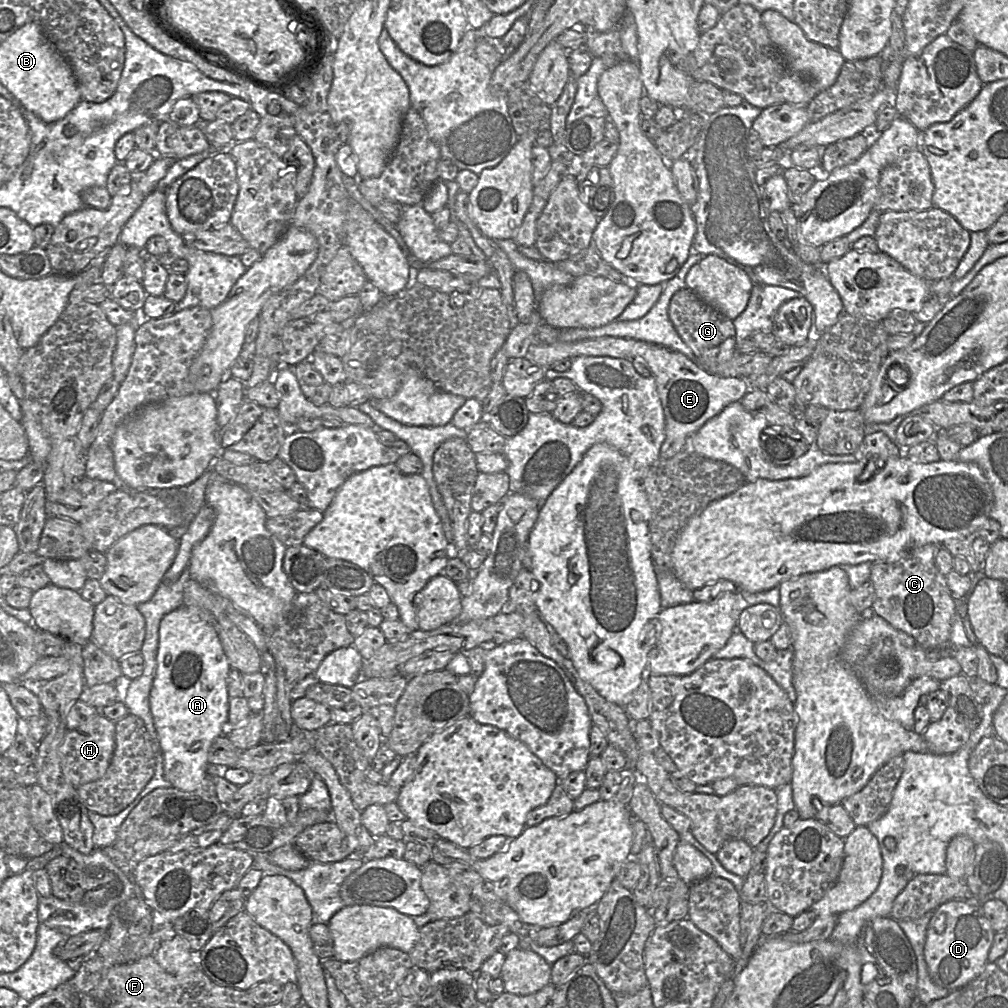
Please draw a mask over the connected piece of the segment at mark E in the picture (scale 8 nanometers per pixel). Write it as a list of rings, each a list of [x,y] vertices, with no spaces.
[[[600,337],[580,341],[556,341],[552,344],[534,342],[526,358],[544,369],[565,359],[578,356],[608,356],[634,360],[642,358],[655,378],[665,414],[665,440],[660,448],[660,458],[670,459],[684,449],[688,436],[697,432],[707,421],[726,406],[741,401],[751,389],[745,378],[721,377],[704,369],[696,360],[666,347],[630,338]]]

